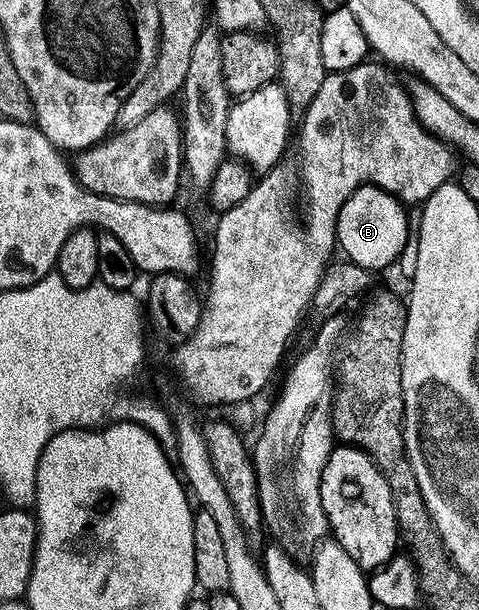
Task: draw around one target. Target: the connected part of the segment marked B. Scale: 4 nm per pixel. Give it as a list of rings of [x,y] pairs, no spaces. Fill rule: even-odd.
[[[361,185],[337,213],[338,246],[348,260],[370,271],[383,269],[403,251],[409,239],[409,219],[400,198],[378,185]]]

